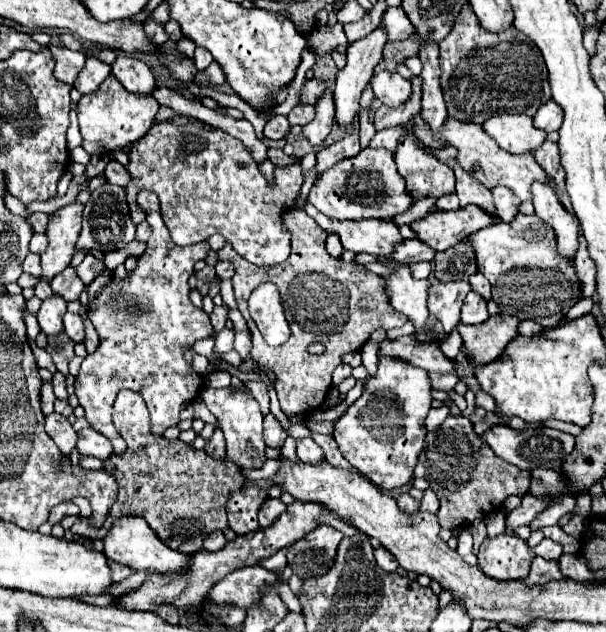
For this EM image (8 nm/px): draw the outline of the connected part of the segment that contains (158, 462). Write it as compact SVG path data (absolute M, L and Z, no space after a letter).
M122 390L122 394L118 394L112 418L116 430L126 440L126 450L122 454L112 454L104 462L106 472L118 478L118 502L112 506L106 526L94 530L86 524L86 520L80 520L80 524L70 528L74 536L102 540L118 518L138 514L164 544L170 544L182 554L192 554L202 550L202 542L210 532L228 528L224 504L228 502L230 492L244 486L244 476L234 462L214 460L204 450L192 450L180 440L154 436L150 432L146 404L142 402L142 396L134 394L132 390Z

